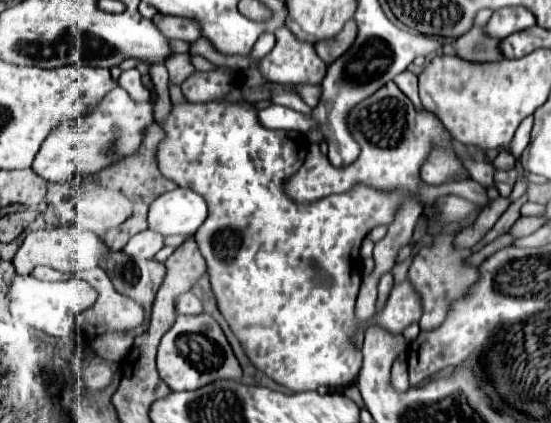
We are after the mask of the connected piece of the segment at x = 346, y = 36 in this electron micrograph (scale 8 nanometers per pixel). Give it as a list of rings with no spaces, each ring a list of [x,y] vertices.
[[[349,20],[341,34],[337,34],[331,40],[317,42],[315,50],[317,50],[319,58],[329,66],[331,62],[335,62],[335,58],[339,58],[341,54],[345,54],[351,48],[351,42],[355,40],[355,34],[357,34],[357,24],[355,24],[355,20]]]

